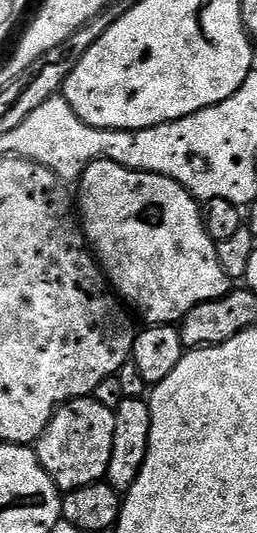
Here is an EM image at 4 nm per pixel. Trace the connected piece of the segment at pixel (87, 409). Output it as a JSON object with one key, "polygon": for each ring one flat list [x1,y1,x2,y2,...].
{"polygon":[[94,397,77,398,56,409,50,424,37,443,39,464,60,491,76,490,107,477,109,456,113,452,115,412,105,408]]}

